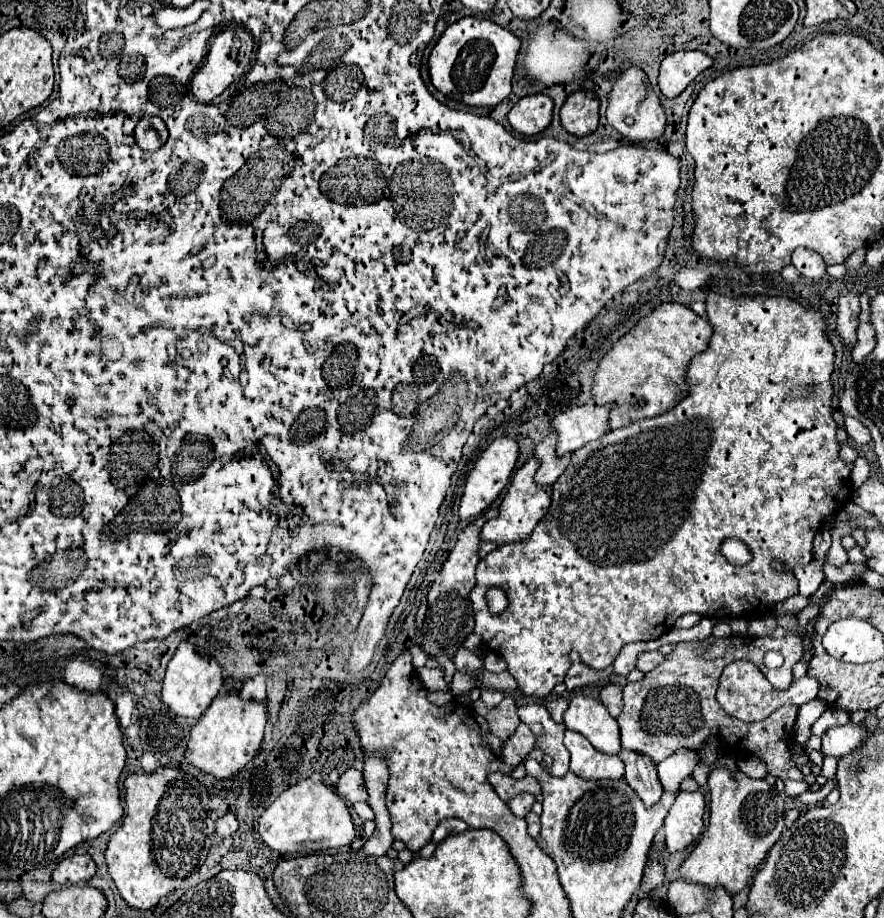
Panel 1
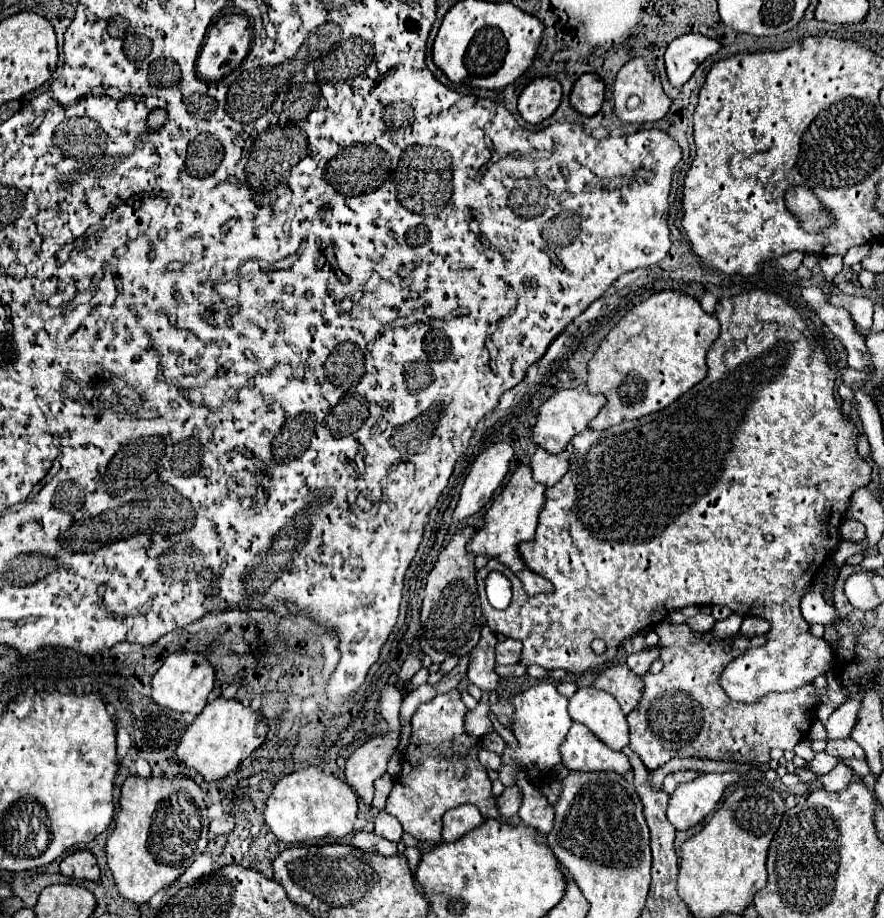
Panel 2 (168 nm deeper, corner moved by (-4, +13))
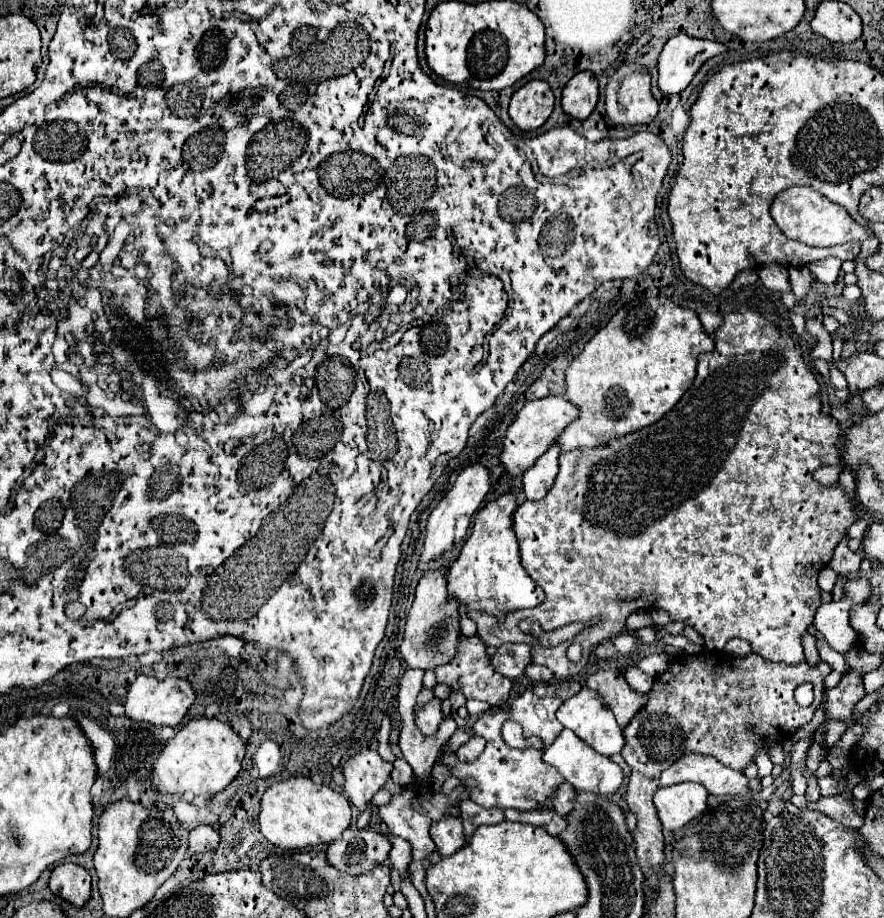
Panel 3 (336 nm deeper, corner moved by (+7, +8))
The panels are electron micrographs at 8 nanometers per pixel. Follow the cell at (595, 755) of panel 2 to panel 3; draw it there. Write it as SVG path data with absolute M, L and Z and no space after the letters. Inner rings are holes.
M563 728L557 740L543 750L543 760L559 770L559 774L575 788L575 790L585 790L585 792L595 792L595 794L613 794L621 782L623 782L623 772L621 768L607 756L595 752L591 746L587 746L581 738L575 736L575 732Z

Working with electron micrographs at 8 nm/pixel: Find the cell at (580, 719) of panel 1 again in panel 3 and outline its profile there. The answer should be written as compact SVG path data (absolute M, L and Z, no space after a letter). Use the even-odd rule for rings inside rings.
M585 686L581 688L579 694L575 694L573 698L569 698L561 704L561 708L557 710L557 718L565 728L573 730L583 742L587 742L595 752L601 752L603 756L613 756L625 746L623 732L617 726L613 712L603 704L603 698L599 694L595 694L593 690L589 690Z

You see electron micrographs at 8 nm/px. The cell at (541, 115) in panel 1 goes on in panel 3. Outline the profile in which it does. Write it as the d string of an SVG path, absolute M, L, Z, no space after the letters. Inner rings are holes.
M531 80L521 86L509 104L509 116L517 128L531 132L537 130L553 112L555 96L547 82Z

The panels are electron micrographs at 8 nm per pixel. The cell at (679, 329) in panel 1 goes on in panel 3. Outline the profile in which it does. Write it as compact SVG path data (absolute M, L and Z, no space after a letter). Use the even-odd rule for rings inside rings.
M645 298L625 304L605 328L601 328L583 348L579 356L571 362L565 372L567 400L579 406L581 416L563 430L557 444L561 450L575 450L585 446L605 444L609 438L625 436L629 432L641 430L663 418L679 398L689 390L695 378L697 356L713 350L713 336L705 332L697 314L689 308L677 306L669 298Z

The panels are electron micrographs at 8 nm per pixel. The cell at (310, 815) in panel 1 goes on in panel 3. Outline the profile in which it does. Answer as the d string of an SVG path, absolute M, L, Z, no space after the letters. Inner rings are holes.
M291 776L283 782L269 786L261 798L259 830L275 846L285 850L307 848L315 844L329 844L339 840L349 826L351 808L345 794L331 790L325 784L315 784L305 776Z

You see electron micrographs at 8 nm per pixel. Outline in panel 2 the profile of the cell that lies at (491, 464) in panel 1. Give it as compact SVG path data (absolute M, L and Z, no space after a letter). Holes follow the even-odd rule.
M496 443L476 457L460 491L460 501L452 513L454 521L468 519L488 505L494 491L508 473L514 449L508 443Z

